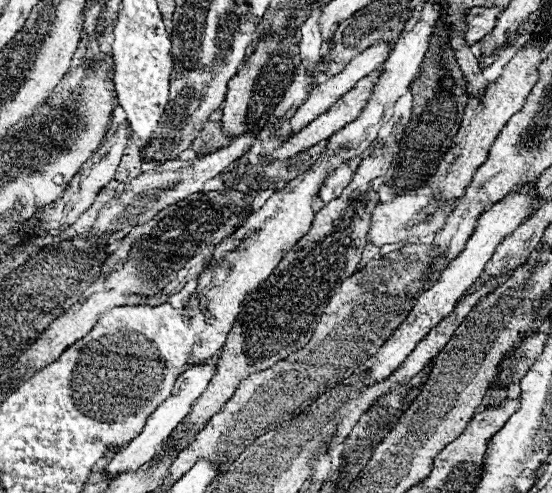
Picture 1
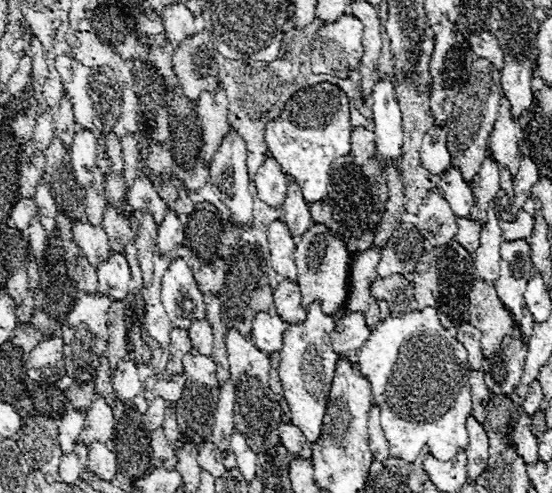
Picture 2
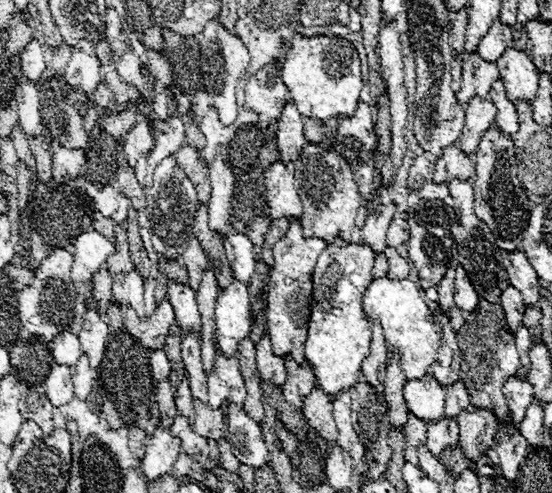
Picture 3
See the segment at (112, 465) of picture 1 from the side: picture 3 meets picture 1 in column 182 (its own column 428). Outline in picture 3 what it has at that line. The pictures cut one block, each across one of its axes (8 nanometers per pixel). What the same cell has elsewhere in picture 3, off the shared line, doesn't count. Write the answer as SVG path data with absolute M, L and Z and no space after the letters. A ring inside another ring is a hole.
M432 374L416 380L406 380L404 384L404 400L408 410L426 422L444 416L444 398L444 388Z

